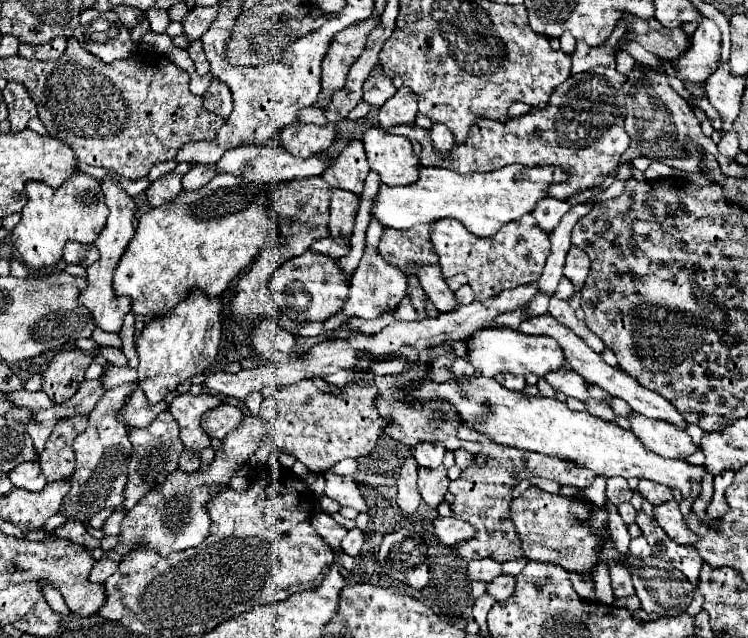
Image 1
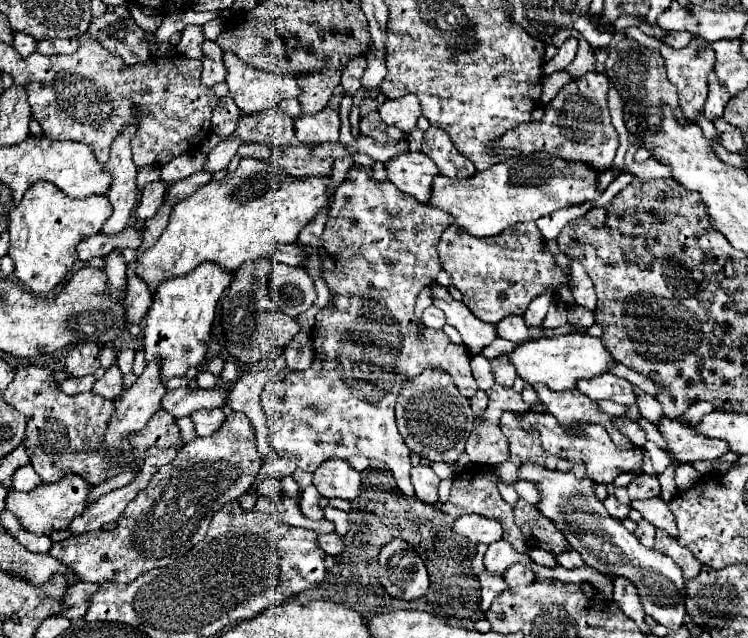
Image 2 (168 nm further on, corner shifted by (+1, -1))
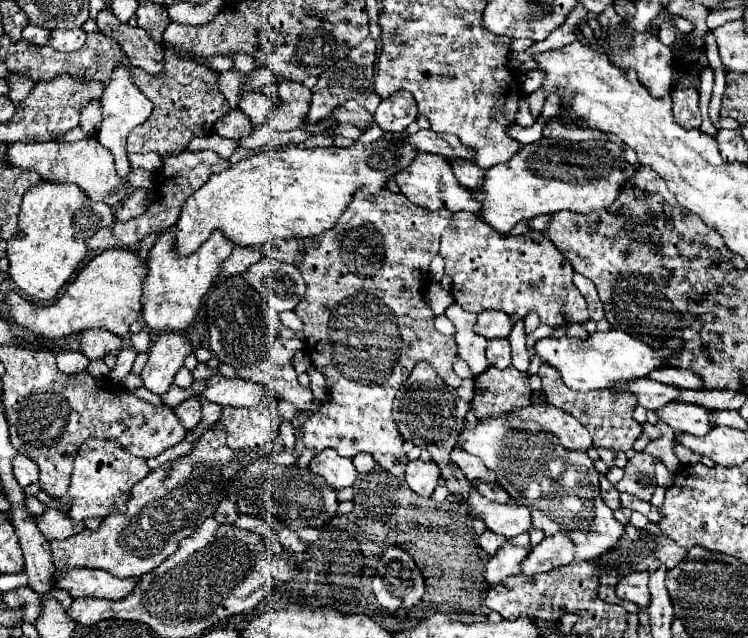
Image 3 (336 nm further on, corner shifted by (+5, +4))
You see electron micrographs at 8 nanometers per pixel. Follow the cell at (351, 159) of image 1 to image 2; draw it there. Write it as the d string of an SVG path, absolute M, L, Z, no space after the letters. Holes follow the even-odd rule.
M355 166L349 172L351 180L335 190L321 244L315 248L303 244L305 260L301 268L305 268L311 254L317 252L321 258L323 280L333 296L329 306L315 316L315 326L311 328L315 358L305 372L295 372L283 380L271 382L261 396L261 404L267 416L269 444L279 456L293 460L301 470L313 472L321 462L333 456L349 458L363 454L369 459L383 460L395 476L401 492L407 490L413 496L413 486L409 482L411 450L403 442L395 424L395 402L401 384L421 374L425 368L443 368L451 374L457 390L465 398L471 398L477 390L469 368L471 356L467 348L463 344L453 344L443 330L423 326L421 318L413 312L417 294L441 272L437 244L445 228L453 224L453 216L439 208L417 204L413 196L405 196L405 192L395 188L389 180L375 182Z

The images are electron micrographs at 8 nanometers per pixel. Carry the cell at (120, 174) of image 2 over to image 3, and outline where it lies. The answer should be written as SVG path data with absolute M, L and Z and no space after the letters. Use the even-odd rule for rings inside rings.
M117 67L111 75L111 83L105 87L103 91L103 97L101 97L101 103L103 103L103 123L101 123L101 129L97 133L97 141L107 147L113 157L115 157L115 167L117 167L117 173L121 175L121 181L127 183L127 175L131 171L131 165L129 165L129 157L127 157L127 149L125 149L125 143L127 143L127 135L133 127L141 125L143 121L147 121L147 117L151 115L151 103L149 99L141 93L139 87L135 87L129 79L129 71L125 67Z

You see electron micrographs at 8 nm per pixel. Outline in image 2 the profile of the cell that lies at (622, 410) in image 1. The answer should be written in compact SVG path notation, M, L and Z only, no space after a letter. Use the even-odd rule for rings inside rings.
M641 418L641 420L637 420L639 422L639 426L643 428L643 432L647 434L647 440L651 440L651 442L655 442L663 452L667 452L667 444L663 442L663 436L659 436L661 432L657 430L657 426L655 424L651 424L649 420L645 420L645 418Z

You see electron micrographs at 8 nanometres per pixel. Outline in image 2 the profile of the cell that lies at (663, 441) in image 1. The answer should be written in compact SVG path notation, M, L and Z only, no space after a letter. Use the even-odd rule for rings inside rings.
M663 418L657 426L661 436L665 438L669 452L679 462L695 462L695 460L715 460L729 452L725 440L711 440L701 436L695 428L685 426L681 420Z

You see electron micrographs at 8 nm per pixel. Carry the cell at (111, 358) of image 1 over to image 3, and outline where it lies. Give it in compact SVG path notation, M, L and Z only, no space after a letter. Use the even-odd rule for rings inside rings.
M119 349L119 353L117 353L117 365L115 365L115 369L109 373L109 377L115 381L115 383L119 383L129 371L131 371L131 367L133 367L133 361L135 361L135 349Z

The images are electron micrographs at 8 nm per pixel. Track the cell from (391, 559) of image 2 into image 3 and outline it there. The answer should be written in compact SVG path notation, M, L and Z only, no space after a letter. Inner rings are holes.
M385 547L373 577L373 593L387 611L407 609L421 601L425 581L421 581L421 571L405 549Z

